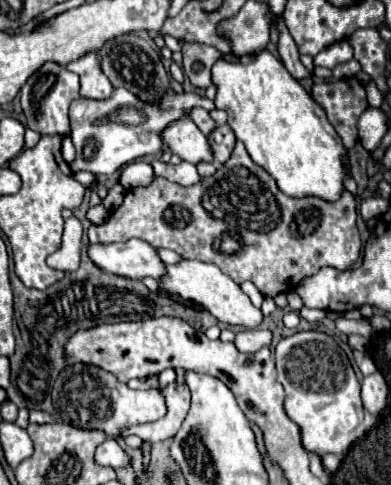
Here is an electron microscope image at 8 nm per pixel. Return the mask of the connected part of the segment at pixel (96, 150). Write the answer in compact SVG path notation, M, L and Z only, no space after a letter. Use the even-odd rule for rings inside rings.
M114 89L110 99L76 99L70 105L70 129L72 143L76 147L76 159L70 163L72 173L88 171L94 175L110 175L122 165L132 163L138 157L158 153L162 147L160 131L174 119L188 115L192 107L202 105L208 111L214 109L214 103L206 97L194 93L168 93L158 105L146 105L126 89ZM124 109L136 109L142 115L142 121L130 123L124 121Z

